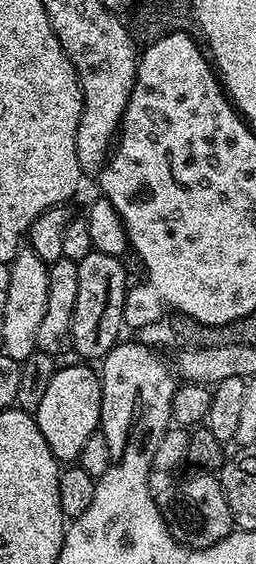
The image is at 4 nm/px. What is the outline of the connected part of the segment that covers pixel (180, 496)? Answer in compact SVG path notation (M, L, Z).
M194 474L191 480L182 480L179 484L170 484L163 492L157 493L158 509L168 526L168 530L187 548L207 548L220 542L225 536L235 531L232 510L228 510L228 498L224 498L224 490L217 479L210 474Z

